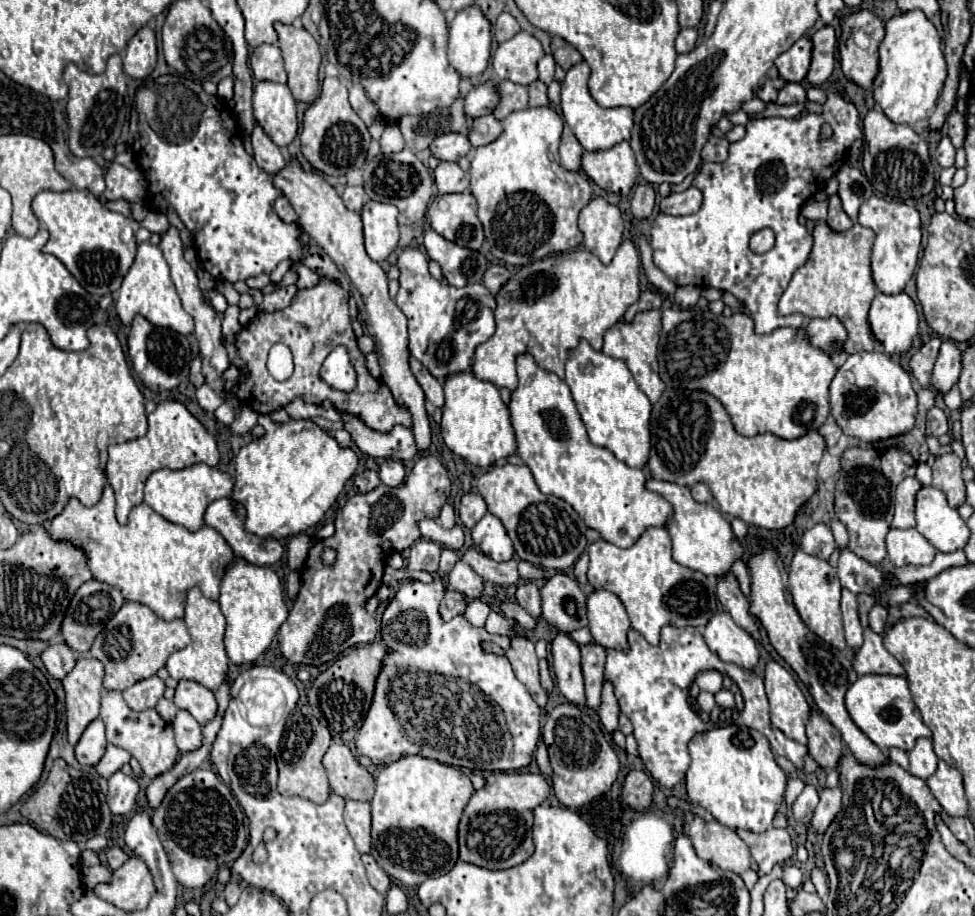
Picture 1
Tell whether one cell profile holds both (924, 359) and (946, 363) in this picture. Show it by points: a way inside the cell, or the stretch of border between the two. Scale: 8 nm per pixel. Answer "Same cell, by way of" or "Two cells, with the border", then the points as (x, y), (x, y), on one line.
Two cells, with the border (931, 387), (931, 376), (933, 373), (933, 368), (936, 359), (938, 358), (940, 347), (943, 340)

